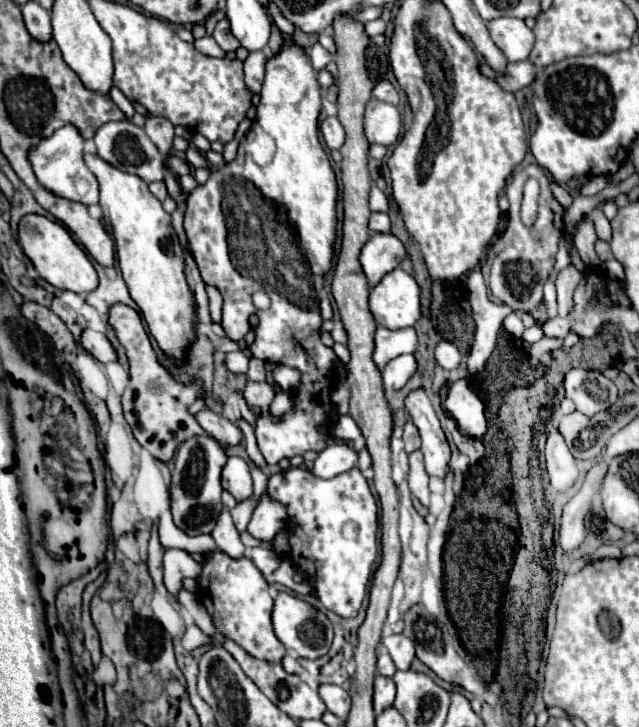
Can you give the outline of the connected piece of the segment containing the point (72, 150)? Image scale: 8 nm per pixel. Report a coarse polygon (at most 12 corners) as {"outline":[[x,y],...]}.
{"outline":[[69,123],[31,149],[39,183],[93,205],[95,175],[81,131]]}

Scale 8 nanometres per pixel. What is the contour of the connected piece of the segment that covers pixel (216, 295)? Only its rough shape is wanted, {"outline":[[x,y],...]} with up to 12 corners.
{"outline":[[205,285],[211,319],[221,321],[223,297],[215,287]]}

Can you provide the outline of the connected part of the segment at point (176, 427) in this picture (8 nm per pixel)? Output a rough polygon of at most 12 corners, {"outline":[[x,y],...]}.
{"outline":[[135,309],[109,323],[127,349],[123,393],[135,439],[159,461],[201,431],[189,405],[201,383],[179,385],[159,365]]}

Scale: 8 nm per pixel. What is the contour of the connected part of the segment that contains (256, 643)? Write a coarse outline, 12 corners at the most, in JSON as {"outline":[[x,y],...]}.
{"outline":[[207,555],[199,583],[215,627],[279,663],[273,597],[255,563]]}

